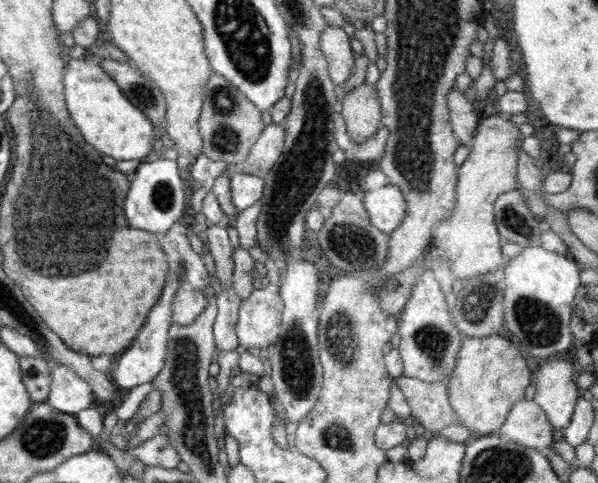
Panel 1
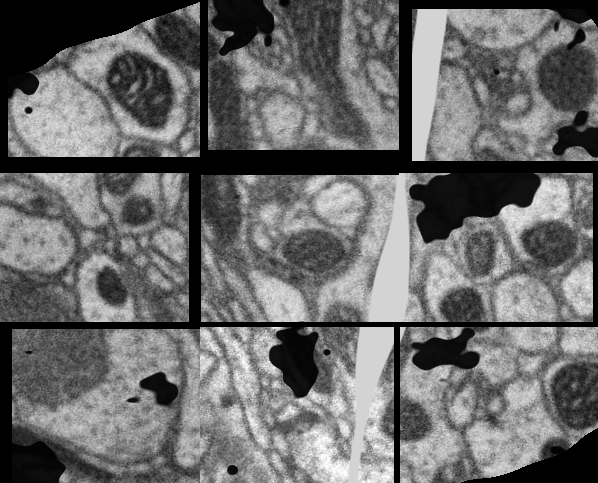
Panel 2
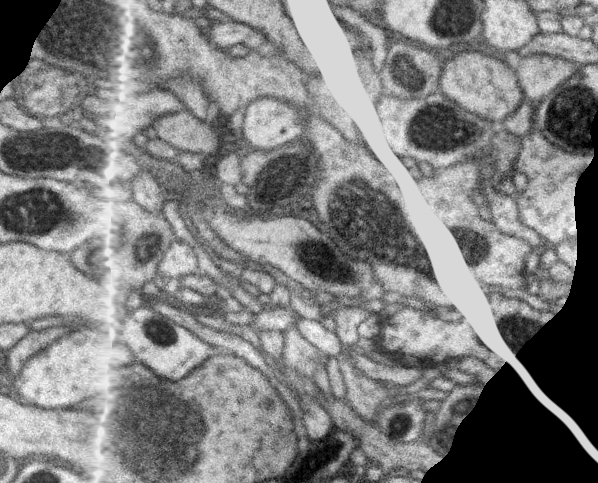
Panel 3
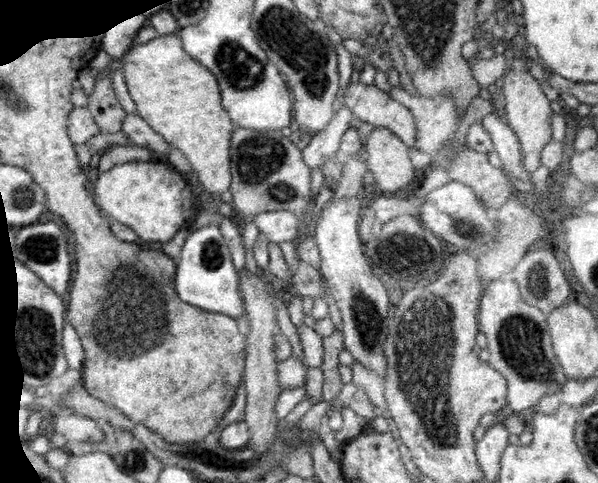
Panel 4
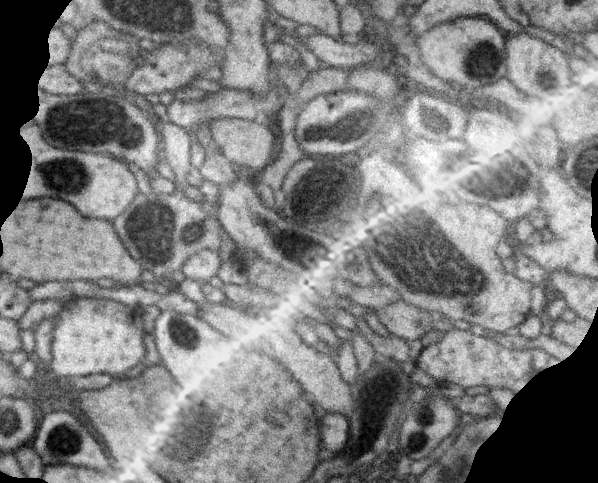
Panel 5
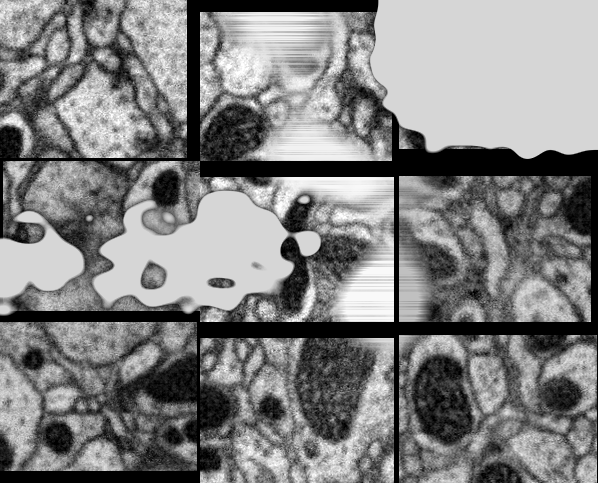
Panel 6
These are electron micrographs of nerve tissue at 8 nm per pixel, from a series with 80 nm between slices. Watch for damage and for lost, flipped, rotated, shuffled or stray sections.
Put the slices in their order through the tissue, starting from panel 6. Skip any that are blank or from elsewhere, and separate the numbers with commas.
6, 5, 4, 3, 2, 1

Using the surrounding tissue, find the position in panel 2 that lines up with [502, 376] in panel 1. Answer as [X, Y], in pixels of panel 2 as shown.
[532, 307]

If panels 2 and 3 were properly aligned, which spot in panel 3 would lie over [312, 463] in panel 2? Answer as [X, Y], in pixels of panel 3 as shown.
[416, 350]

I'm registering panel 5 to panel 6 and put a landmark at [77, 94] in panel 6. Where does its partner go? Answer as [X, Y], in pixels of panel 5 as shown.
[61, 349]

